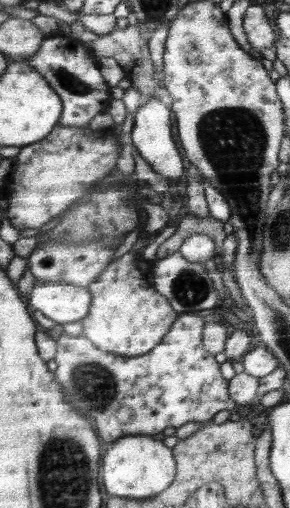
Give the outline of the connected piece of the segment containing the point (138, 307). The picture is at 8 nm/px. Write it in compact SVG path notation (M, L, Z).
M131 250L116 259L104 276L90 286L95 295L90 315L84 319L82 334L111 353L135 357L150 353L170 332L180 315L172 302L157 291L153 284L153 262L144 259L141 252Z

